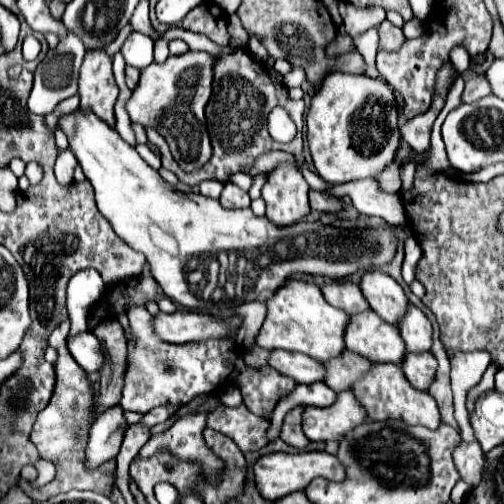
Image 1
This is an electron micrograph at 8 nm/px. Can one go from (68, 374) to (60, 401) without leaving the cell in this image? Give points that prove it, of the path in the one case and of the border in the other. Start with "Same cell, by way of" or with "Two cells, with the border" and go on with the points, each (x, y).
Same cell, by way of (61, 388)

